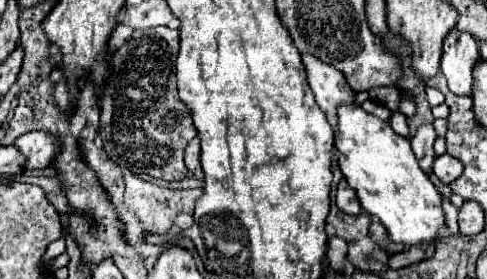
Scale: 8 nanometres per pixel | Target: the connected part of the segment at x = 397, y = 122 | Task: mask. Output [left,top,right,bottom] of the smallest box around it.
[390,112,408,138]

